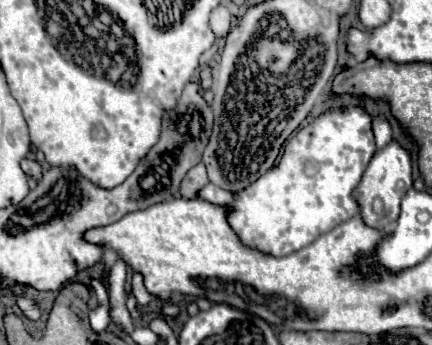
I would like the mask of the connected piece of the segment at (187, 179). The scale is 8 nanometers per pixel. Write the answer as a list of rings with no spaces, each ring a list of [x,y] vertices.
[[[196,164],[194,168],[190,168],[190,172],[184,176],[182,180],[182,186],[180,186],[180,192],[184,198],[194,198],[196,192],[208,184],[208,176],[206,176],[206,168],[204,164]]]

